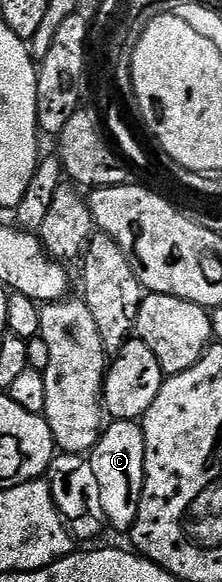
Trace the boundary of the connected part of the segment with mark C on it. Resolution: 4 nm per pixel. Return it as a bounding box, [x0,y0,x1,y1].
[90,421,144,531]

